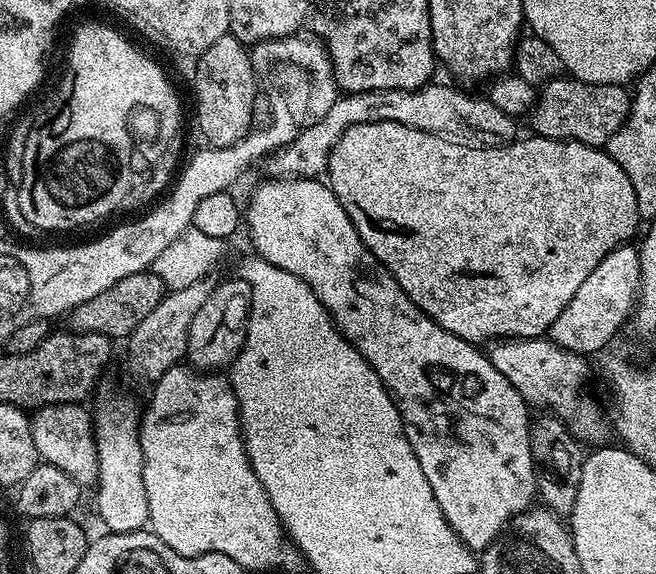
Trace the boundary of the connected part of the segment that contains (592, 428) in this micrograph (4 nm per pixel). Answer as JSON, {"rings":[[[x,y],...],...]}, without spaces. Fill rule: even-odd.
{"rings":[[[551,338],[534,340],[497,340],[487,349],[488,361],[518,390],[525,404],[536,410],[547,410],[551,415],[563,420],[564,425],[584,446],[604,446],[609,443],[610,424],[604,421],[604,412],[592,396],[580,392],[580,387],[588,380],[588,363],[577,352],[566,352]]]}

